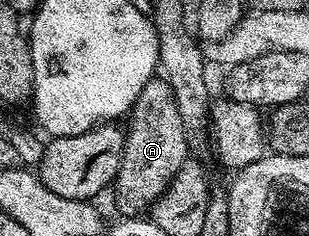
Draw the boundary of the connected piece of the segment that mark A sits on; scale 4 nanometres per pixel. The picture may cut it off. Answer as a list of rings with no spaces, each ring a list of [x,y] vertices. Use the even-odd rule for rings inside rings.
[[[155,79],[149,81],[140,91],[136,103],[130,108],[128,122],[130,129],[125,134],[122,165],[115,175],[112,192],[118,196],[118,209],[121,216],[134,219],[145,214],[150,206],[164,195],[164,191],[172,183],[176,171],[188,160],[191,145],[186,141],[184,123],[180,119],[180,107],[176,107],[176,99],[169,81]]]

